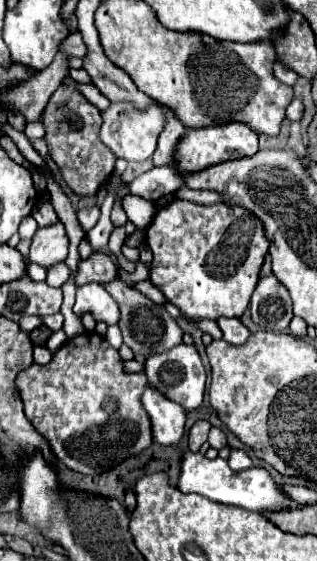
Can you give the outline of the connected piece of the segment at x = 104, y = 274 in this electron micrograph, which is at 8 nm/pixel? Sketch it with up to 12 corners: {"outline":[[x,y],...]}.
{"outline":[[96,252],[78,264],[79,287],[118,276],[110,254]]}

